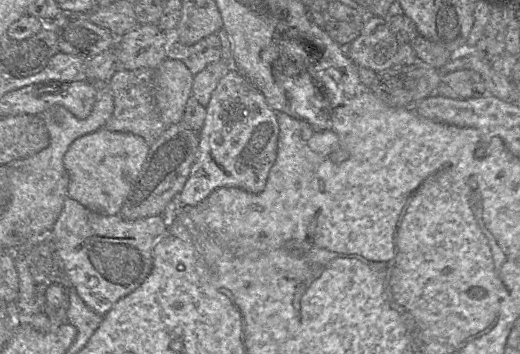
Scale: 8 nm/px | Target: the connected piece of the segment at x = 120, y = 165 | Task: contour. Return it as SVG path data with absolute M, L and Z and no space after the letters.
M104 128L77 138L63 159L69 175L68 197L91 211L104 215L118 215L149 150L150 146L140 136Z

